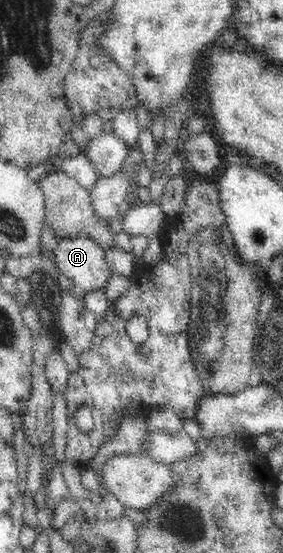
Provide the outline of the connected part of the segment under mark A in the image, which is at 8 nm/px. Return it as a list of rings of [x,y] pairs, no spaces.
[[[78,234],[74,237],[62,237],[53,253],[53,260],[60,274],[71,280],[75,288],[82,293],[105,288],[112,275],[105,259],[106,250],[91,238]]]

